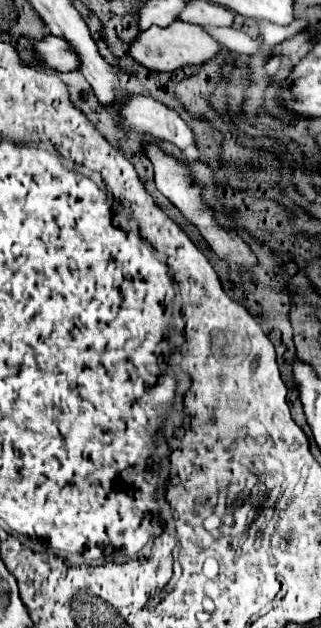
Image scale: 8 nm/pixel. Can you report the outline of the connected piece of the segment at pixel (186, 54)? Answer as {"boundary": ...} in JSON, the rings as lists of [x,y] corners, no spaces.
{"boundary":[[[173,21],[169,27],[151,27],[131,43],[129,55],[141,65],[155,71],[175,71],[185,65],[205,65],[221,51],[221,45],[209,35],[205,27],[191,25],[185,21]]]}

